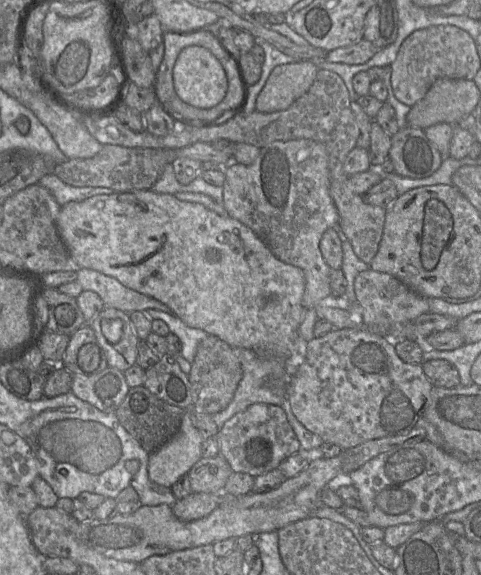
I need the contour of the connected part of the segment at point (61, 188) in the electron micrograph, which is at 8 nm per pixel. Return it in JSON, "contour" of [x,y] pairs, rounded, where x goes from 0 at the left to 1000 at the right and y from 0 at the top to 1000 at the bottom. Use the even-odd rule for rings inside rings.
{"contour":[[[112,303],[91,304],[77,320],[96,327],[125,358],[146,350],[170,350],[198,339],[239,336],[235,329],[222,325],[154,325],[139,322]]]}

